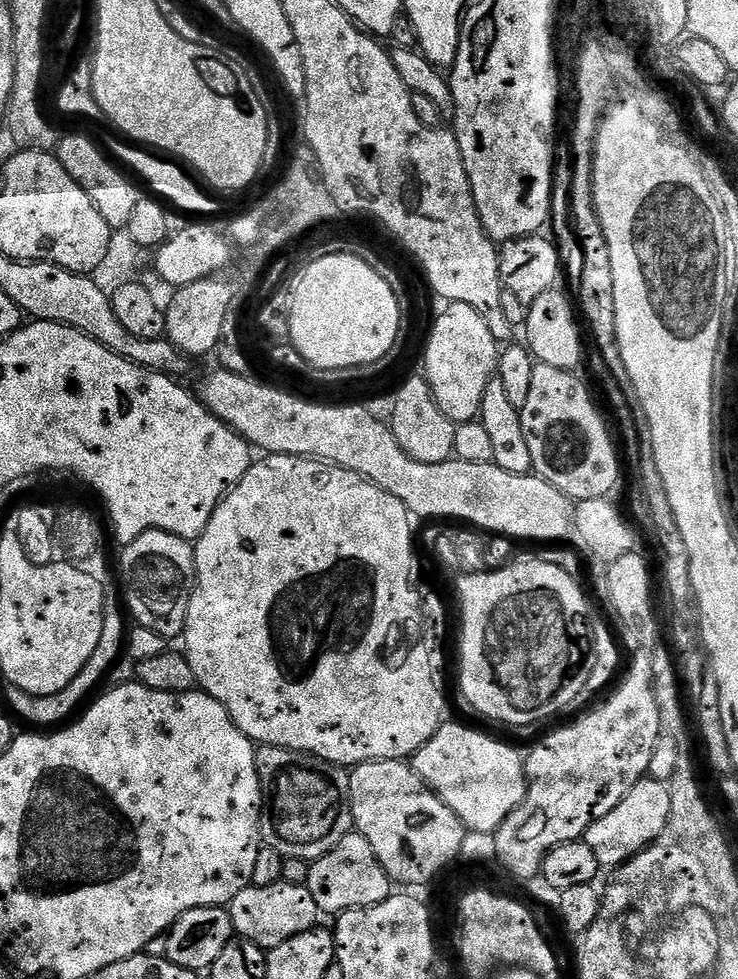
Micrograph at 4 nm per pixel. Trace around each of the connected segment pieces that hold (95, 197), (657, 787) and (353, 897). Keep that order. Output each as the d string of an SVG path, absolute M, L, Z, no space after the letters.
M68 136L59 141L54 149L54 155L59 160L60 165L90 194L90 202L98 206L98 214L106 218L106 222L113 230L127 229L130 217L134 215L134 210L138 207L138 202L142 199L142 192L139 192L106 157L100 153L100 148L92 140L87 140L84 136Z
M645 778L639 780L633 788L606 814L596 820L584 831L583 843L594 850L594 858L598 858L601 869L615 870L627 860L644 851L653 840L662 834L666 822L670 818L670 788L665 781Z
M355 830L347 832L342 842L338 842L338 846L331 848L325 856L311 861L306 886L324 914L378 906L394 892L394 881L386 874L382 862L378 862L378 854L374 854L370 842Z

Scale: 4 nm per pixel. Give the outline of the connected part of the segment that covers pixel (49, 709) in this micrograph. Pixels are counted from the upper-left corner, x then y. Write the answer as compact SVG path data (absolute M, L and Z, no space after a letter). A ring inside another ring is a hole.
M112 590L105 591L102 638L98 638L98 647L95 648L94 654L90 654L90 662L86 662L86 666L82 666L78 678L74 678L74 682L70 682L70 686L66 686L66 690L58 690L58 694L50 694L49 696L35 696L34 694L26 694L22 690L18 690L11 686L5 687L4 696L8 699L9 706L12 707L28 724L63 725L65 721L67 721L69 717L71 717L73 713L75 713L77 709L79 709L81 705L97 691L97 689L95 690L96 683L111 670L112 663L114 663L119 656L122 656L122 653L125 651L126 627L124 628L123 615L125 616L125 613L122 611L121 593L119 591L112 592ZM120 608L122 613L120 613Z

